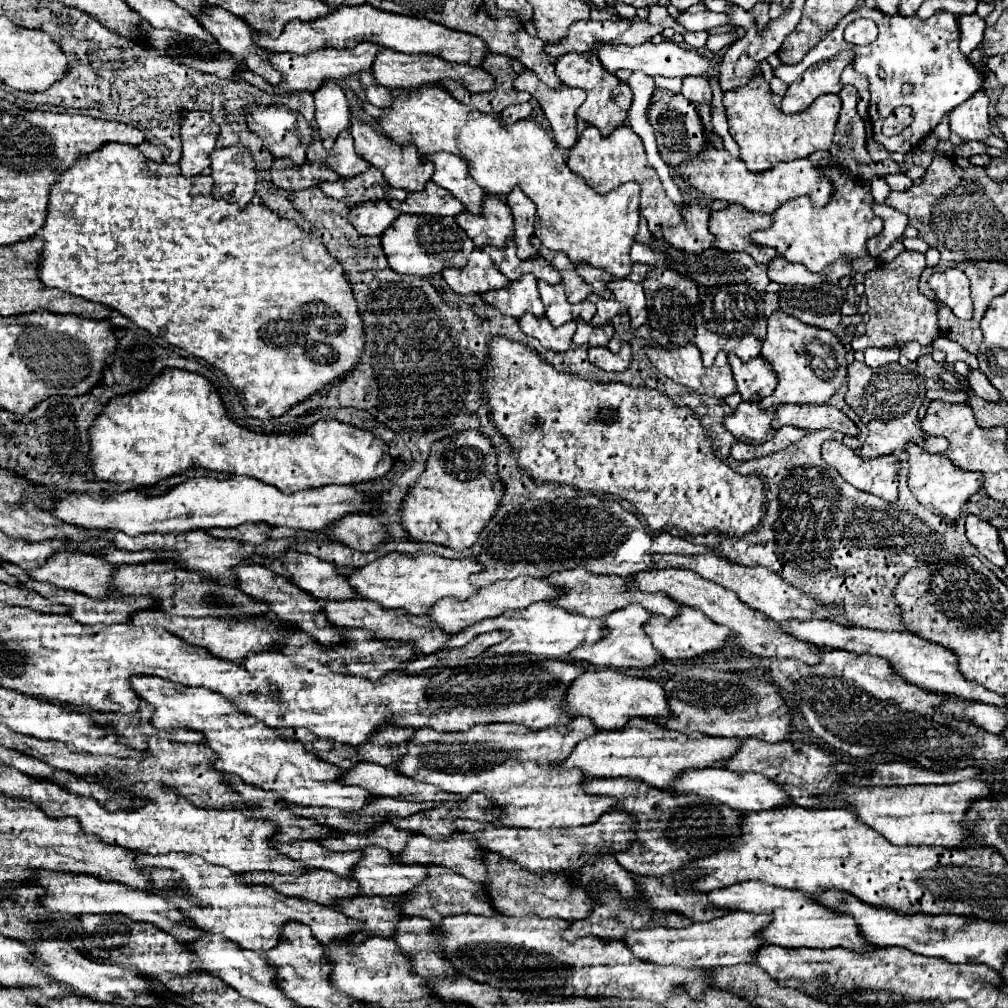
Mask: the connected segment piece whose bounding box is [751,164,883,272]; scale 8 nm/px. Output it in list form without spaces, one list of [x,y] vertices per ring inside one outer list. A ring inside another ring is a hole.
[[[833,164],[821,170],[833,180],[835,186],[835,194],[825,208],[813,208],[809,198],[805,196],[795,198],[783,204],[773,214],[773,224],[769,230],[751,234],[757,244],[775,248],[779,256],[787,258],[789,262],[801,262],[811,272],[823,272],[839,260],[853,262],[859,258],[867,258],[867,240],[883,230],[883,220],[871,212],[873,196],[863,188],[863,182],[859,178],[841,176]]]

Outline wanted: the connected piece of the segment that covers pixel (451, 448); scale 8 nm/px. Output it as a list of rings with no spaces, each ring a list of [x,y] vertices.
[[[473,430],[455,432],[453,436],[447,436],[445,440],[437,440],[431,444],[427,466],[419,476],[419,480],[405,494],[399,510],[399,518],[403,530],[417,542],[435,542],[435,544],[449,546],[453,550],[465,550],[477,540],[479,532],[491,520],[491,516],[495,514],[501,502],[501,496],[503,496],[503,484],[499,482],[497,476],[497,454],[489,438]]]

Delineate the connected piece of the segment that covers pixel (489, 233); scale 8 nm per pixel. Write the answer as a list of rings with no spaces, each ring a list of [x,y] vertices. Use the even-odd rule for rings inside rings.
[[[485,196],[483,212],[479,216],[463,212],[455,220],[473,240],[475,248],[483,248],[487,244],[505,248],[505,244],[513,240],[513,216],[509,206],[495,196]]]

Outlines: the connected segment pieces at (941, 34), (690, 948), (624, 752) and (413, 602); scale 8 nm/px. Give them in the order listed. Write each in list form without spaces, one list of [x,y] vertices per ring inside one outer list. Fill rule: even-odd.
[[[857,6],[853,12],[849,12],[831,34],[827,34],[815,48],[809,52],[799,64],[793,66],[781,66],[775,68],[773,74],[781,78],[783,82],[791,84],[797,80],[805,68],[831,60],[833,54],[839,54],[841,50],[851,48],[855,52],[855,70],[865,74],[869,78],[869,92],[871,92],[871,102],[869,102],[869,118],[871,126],[875,132],[875,140],[883,144],[889,152],[911,152],[917,148],[917,144],[939,124],[941,116],[955,108],[957,104],[969,100],[977,90],[983,86],[983,74],[967,62],[967,58],[959,52],[959,24],[957,16],[951,12],[935,12],[927,20],[919,20],[917,16],[901,16],[901,14],[885,14],[879,12],[877,8],[867,8],[867,6]],[[857,18],[869,18],[877,24],[879,36],[875,42],[869,46],[857,46],[857,44],[847,44],[843,38],[843,30],[847,24],[851,24]],[[879,68],[883,68],[883,74],[879,74]],[[911,82],[915,84],[915,90],[911,94],[901,92],[901,84]],[[899,104],[905,104],[913,108],[913,122],[897,136],[883,136],[881,126],[883,120],[891,114],[893,108]]]
[[[727,912],[709,922],[695,922],[687,928],[645,928],[625,934],[625,944],[629,950],[649,964],[657,966],[681,966],[681,968],[715,968],[715,966],[733,966],[741,962],[753,962],[755,952],[765,946],[757,938],[757,932],[771,922],[771,916],[757,916],[749,912]]]
[[[629,718],[621,730],[597,730],[593,736],[581,740],[571,756],[559,768],[577,768],[593,778],[629,778],[641,780],[655,788],[667,788],[669,782],[687,768],[719,768],[727,758],[739,750],[741,742],[735,738],[713,738],[701,732],[675,732],[645,718]]]
[[[389,552],[385,556],[375,558],[367,566],[355,568],[351,574],[347,574],[347,580],[355,594],[365,600],[373,600],[381,604],[385,610],[403,608],[407,614],[421,616],[425,614],[437,600],[445,596],[453,596],[459,600],[465,600],[477,592],[477,586],[469,584],[469,574],[479,572],[481,564],[477,564],[475,558],[465,560],[447,560],[443,556],[435,554],[399,554]]]

